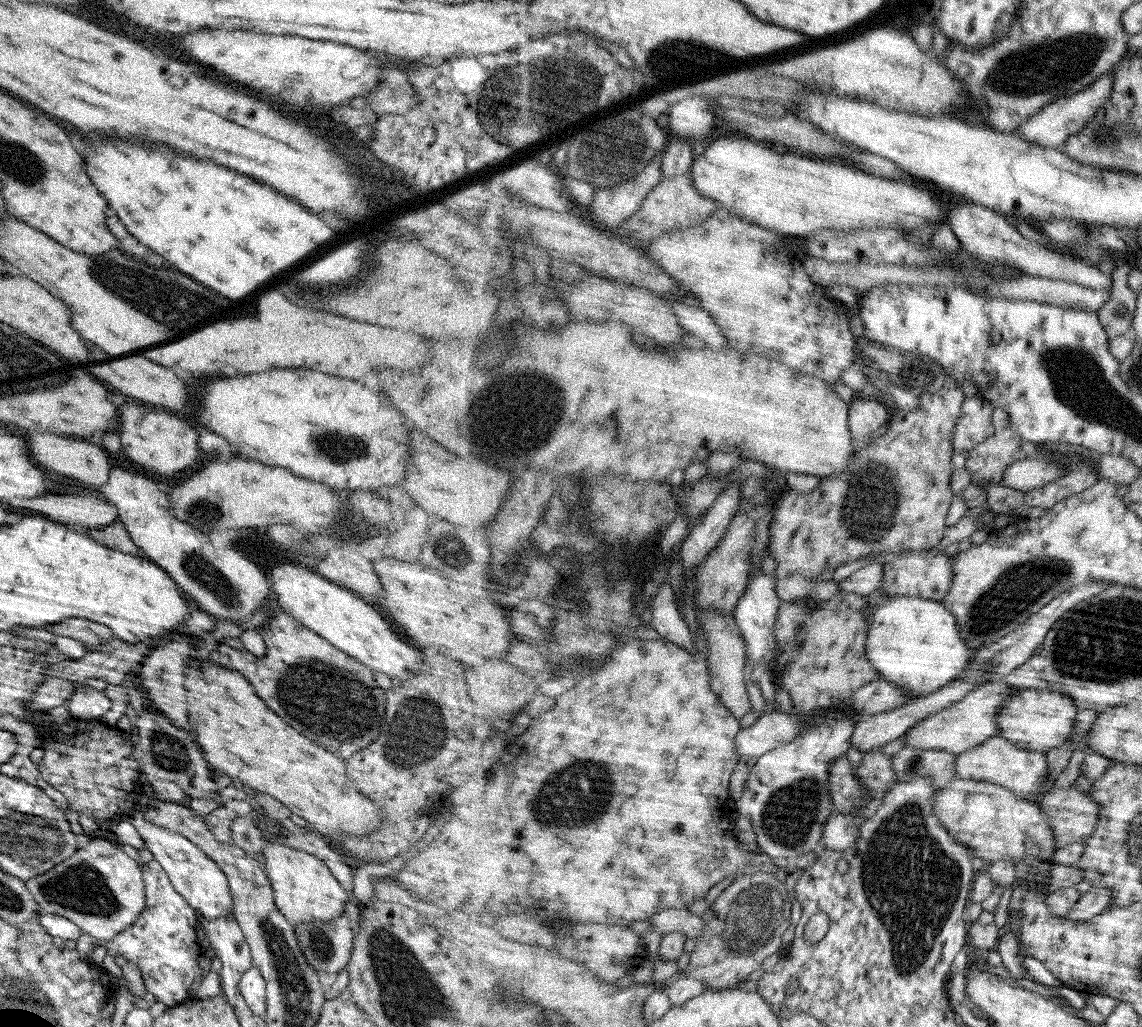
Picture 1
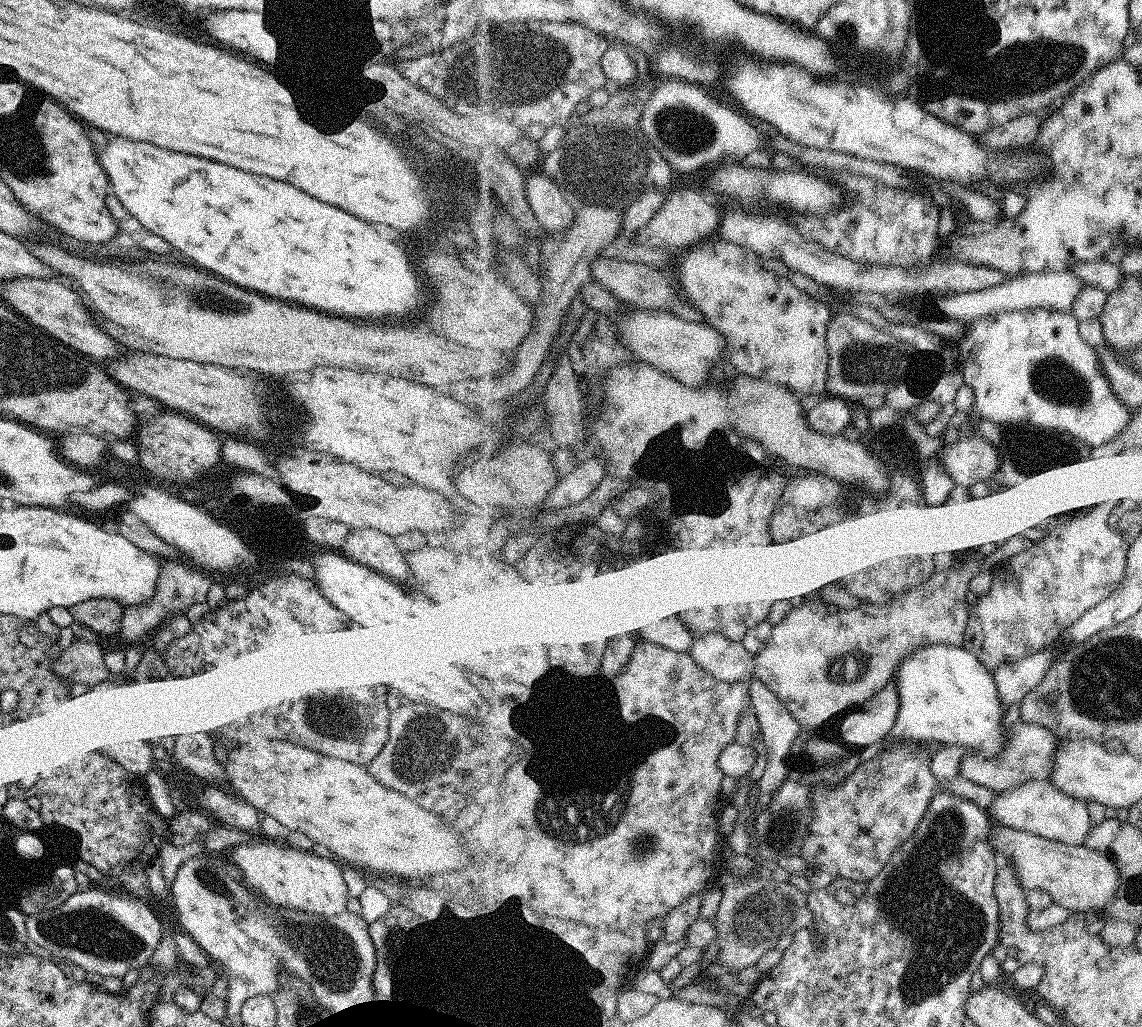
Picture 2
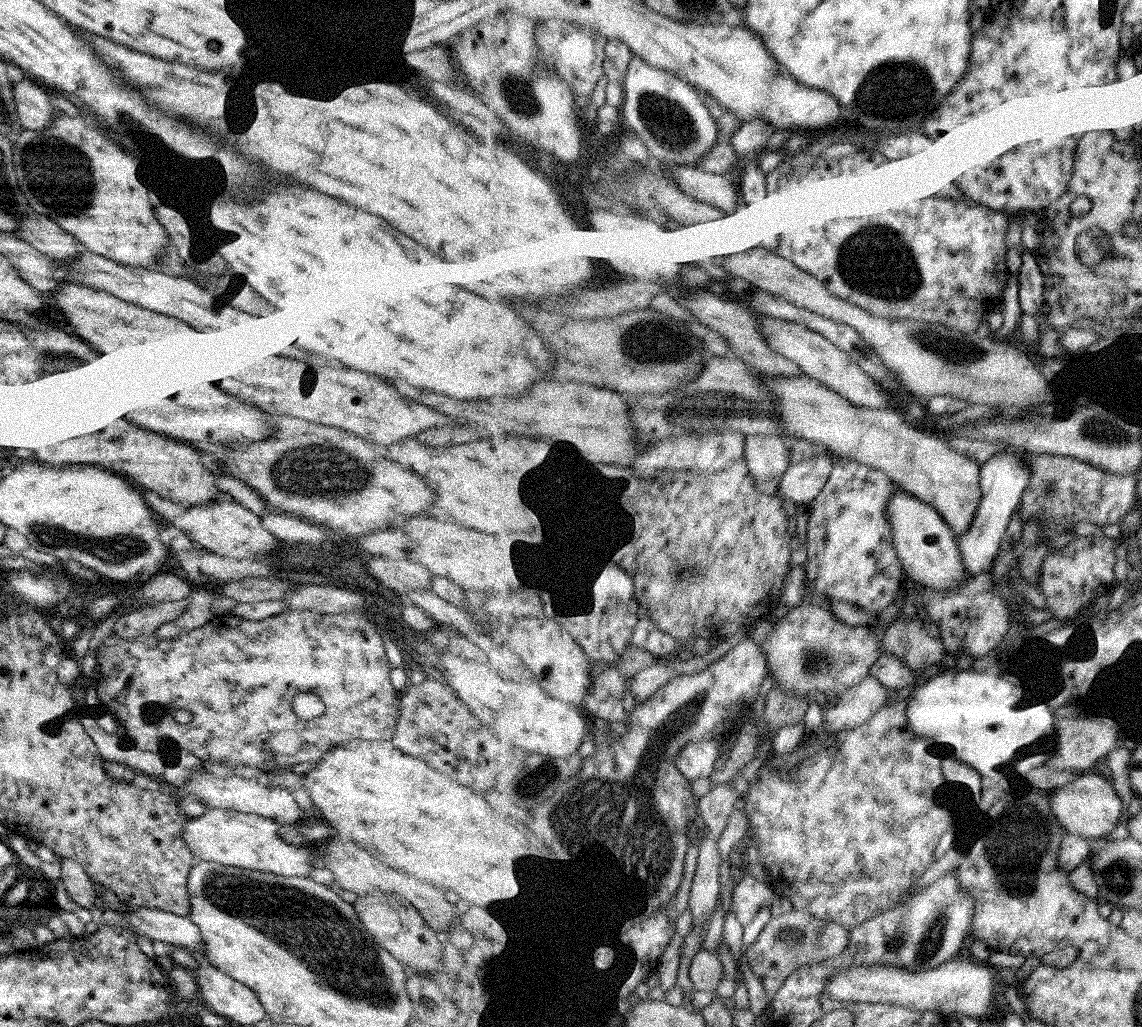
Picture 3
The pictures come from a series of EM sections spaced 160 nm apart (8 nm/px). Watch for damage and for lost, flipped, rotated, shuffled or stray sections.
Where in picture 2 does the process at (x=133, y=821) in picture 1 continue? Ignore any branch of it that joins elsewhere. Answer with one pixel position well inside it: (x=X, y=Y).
(x=261, y=944)

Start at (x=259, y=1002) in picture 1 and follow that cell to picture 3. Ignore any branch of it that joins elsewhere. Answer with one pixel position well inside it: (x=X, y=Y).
(x=223, y=994)

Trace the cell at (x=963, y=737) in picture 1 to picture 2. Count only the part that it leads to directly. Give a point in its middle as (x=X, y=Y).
(x=1032, y=756)

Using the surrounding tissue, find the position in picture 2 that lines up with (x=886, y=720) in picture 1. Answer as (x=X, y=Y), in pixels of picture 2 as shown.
(x=898, y=748)

